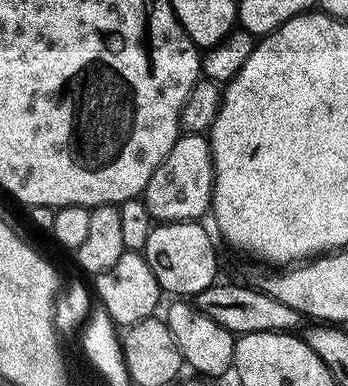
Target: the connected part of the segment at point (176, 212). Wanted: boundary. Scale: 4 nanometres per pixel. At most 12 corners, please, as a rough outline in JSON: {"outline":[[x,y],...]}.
{"outline":[[183,134],[143,199],[157,224],[210,215],[213,147]]}

